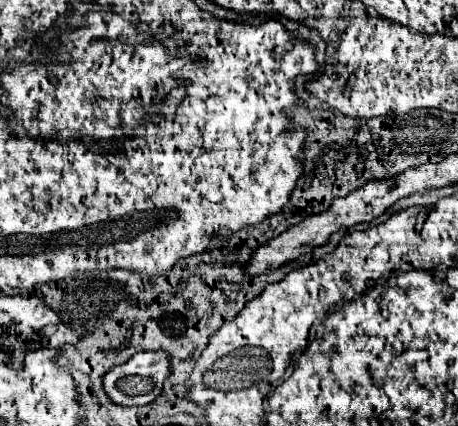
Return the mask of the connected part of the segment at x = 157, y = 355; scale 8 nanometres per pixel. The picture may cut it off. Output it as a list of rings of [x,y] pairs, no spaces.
[[[146,351],[146,353],[136,353],[132,355],[126,363],[112,367],[104,379],[104,393],[120,407],[138,407],[138,405],[148,405],[152,403],[160,391],[162,383],[170,373],[170,357],[162,351]]]

